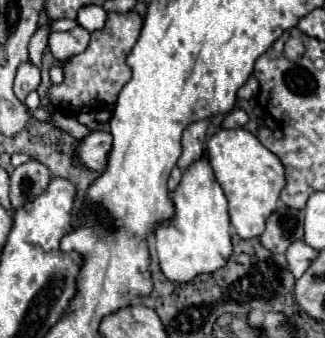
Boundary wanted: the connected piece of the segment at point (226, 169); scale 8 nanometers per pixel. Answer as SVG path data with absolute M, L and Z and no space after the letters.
M218 128L216 132L212 132L206 142L206 156L210 160L218 184L226 194L230 224L234 226L236 234L244 240L258 238L264 232L266 218L276 210L278 196L286 186L284 166L280 158L274 156L268 148L264 148L260 140L244 128Z

